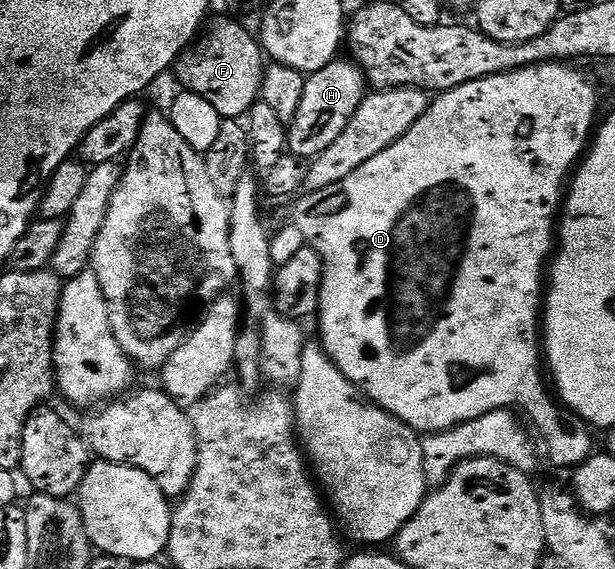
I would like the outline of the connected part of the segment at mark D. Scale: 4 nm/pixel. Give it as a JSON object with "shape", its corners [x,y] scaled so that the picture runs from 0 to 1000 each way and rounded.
{"shape":[[[920,109],[875,111],[846,125],[763,142],[735,160],[709,165],[693,199],[676,213],[672,227],[665,227],[665,234],[659,234],[659,241],[633,255],[633,262],[613,269],[613,276],[593,283],[593,290],[567,304],[561,318],[525,336],[494,341],[494,350],[481,360],[476,378],[483,402],[496,409],[504,434],[525,455],[525,501],[515,548],[520,589],[517,594],[532,615],[532,626],[595,699],[660,743],[676,761],[728,757],[789,726],[842,717],[842,708],[857,722],[883,722],[891,714],[889,757],[896,763],[898,782],[909,786],[902,800],[909,805],[911,817],[924,824],[938,822],[961,805],[964,757],[959,749],[943,749],[933,735],[917,728],[911,710],[896,708],[894,698],[883,689],[886,652],[878,631],[880,520],[886,511],[886,471],[899,441],[896,404],[901,399],[904,404],[906,399],[919,323],[963,243],[964,225],[969,221],[967,193],[974,188],[974,167],[967,162],[966,149],[935,118],[940,116],[924,114]]]}

